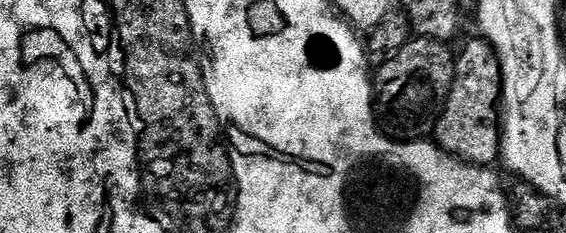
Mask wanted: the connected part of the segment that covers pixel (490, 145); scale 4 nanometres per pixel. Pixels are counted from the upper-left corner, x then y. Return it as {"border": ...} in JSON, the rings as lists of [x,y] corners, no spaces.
{"border":[[[476,35],[473,41],[456,53],[456,70],[450,95],[444,110],[436,121],[434,141],[443,152],[469,165],[492,167],[501,160],[500,139],[502,136],[502,71],[500,55],[483,36]]]}

